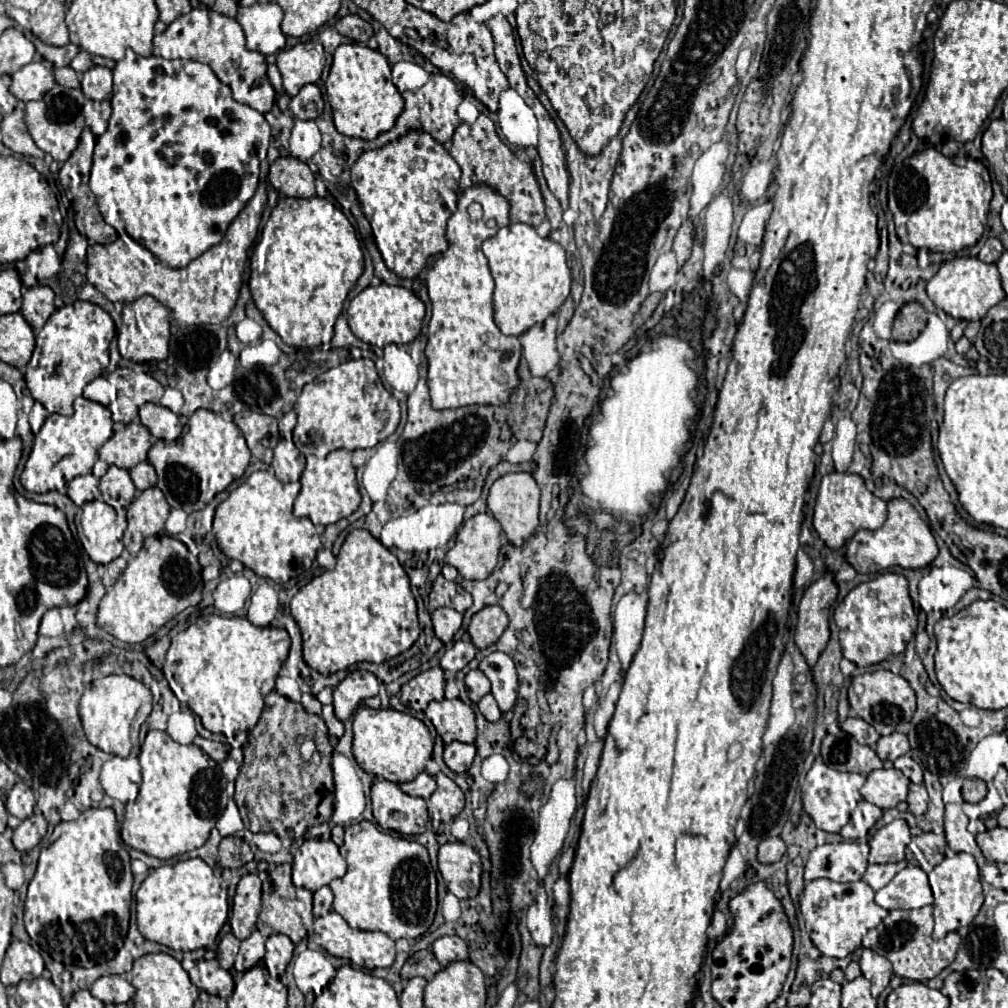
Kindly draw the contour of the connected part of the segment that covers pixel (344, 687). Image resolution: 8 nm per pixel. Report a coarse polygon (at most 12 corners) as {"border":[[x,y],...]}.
{"border":[[368,670],[350,672],[334,688],[338,720],[376,696],[380,680]]}

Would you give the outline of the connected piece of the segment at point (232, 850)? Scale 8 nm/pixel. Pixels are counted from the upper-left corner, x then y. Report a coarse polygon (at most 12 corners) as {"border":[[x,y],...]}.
{"border":[[222,838],[218,864],[240,868],[252,856],[242,838]]}

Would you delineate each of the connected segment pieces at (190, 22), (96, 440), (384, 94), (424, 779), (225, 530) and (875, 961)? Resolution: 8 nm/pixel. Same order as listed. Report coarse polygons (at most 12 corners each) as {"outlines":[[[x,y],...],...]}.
{"outlines":[[[194,8],[154,54],[208,64],[234,100],[268,114],[276,90],[240,24]],[[106,406],[50,414],[20,476],[28,492],[90,474],[112,436]],[[340,44],[326,94],[340,134],[374,140],[404,100],[390,64]],[[422,772],[400,784],[410,796],[428,800],[436,792],[434,776]],[[254,472],[216,508],[226,558],[284,584],[320,536],[300,484]],[[866,948],[862,974],[872,982],[872,996],[890,984],[890,960]]]}

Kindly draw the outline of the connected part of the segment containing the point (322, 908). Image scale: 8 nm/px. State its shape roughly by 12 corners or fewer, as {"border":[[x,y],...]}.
{"border":[[328,886],[314,892],[314,916],[332,910],[332,892]]}

